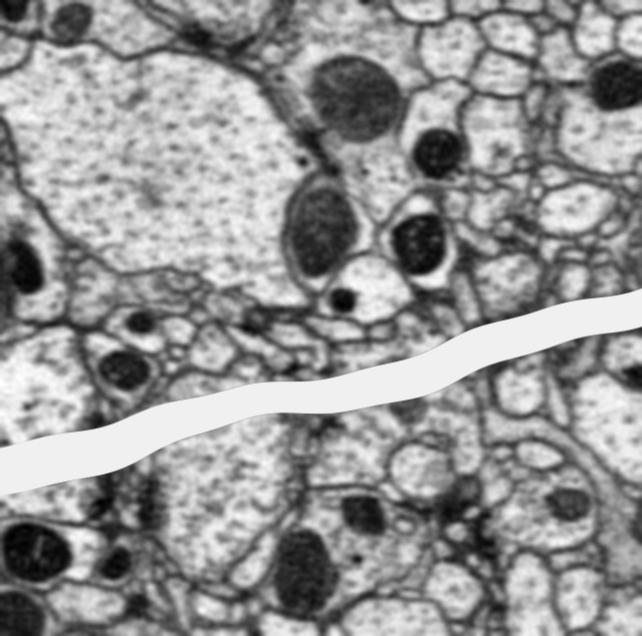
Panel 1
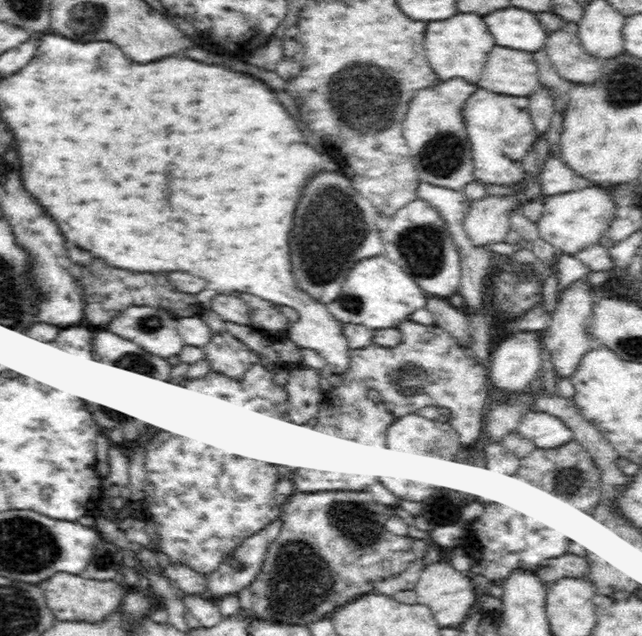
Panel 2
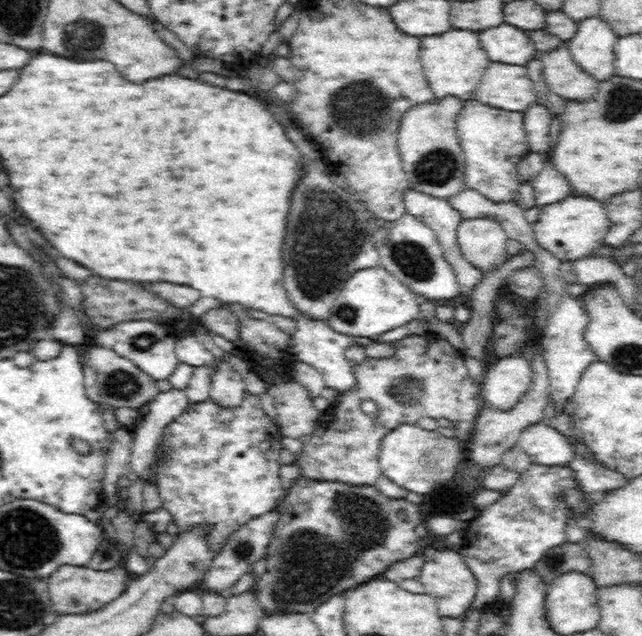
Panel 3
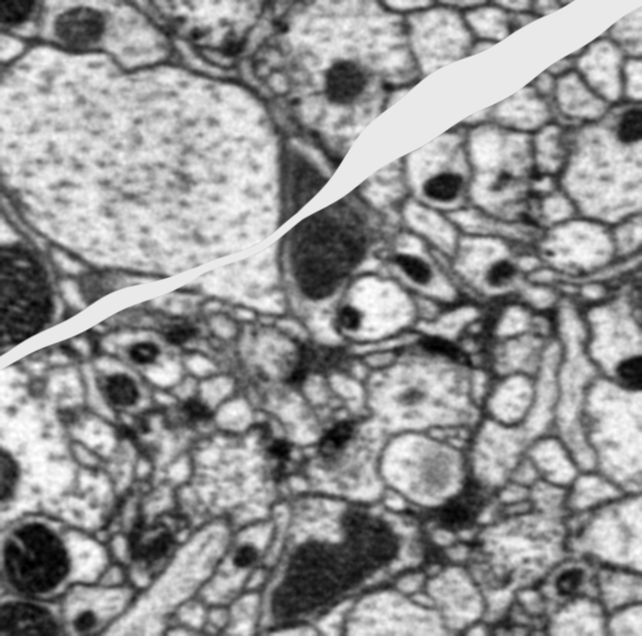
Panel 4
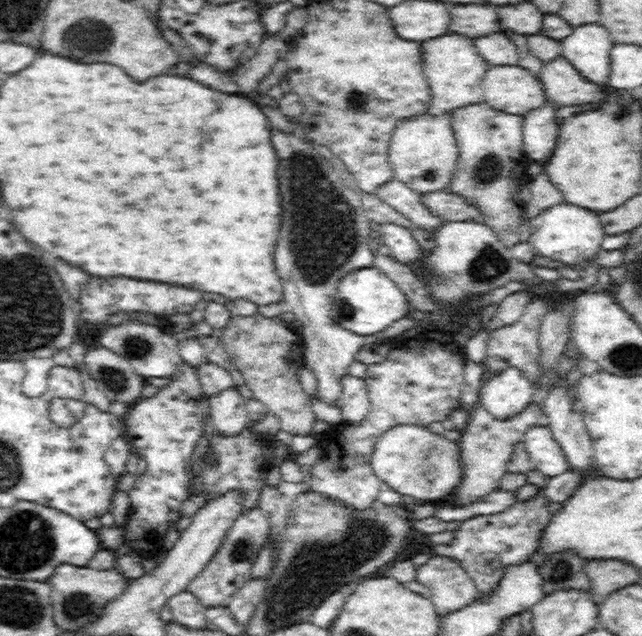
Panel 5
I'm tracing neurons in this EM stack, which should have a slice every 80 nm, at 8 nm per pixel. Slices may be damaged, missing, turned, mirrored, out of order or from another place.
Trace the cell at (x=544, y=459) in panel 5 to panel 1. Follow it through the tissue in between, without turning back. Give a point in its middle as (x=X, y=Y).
(x=541, y=456)

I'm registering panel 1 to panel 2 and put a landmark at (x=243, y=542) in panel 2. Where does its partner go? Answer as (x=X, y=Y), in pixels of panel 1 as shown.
(x=254, y=539)

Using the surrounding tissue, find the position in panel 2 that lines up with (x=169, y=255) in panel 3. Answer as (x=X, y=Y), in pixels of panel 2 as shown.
(x=173, y=244)

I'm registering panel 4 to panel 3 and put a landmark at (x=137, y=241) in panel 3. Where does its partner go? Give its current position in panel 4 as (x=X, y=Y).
(x=132, y=233)

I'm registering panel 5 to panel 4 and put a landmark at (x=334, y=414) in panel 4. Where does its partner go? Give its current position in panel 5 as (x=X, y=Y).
(x=328, y=404)

